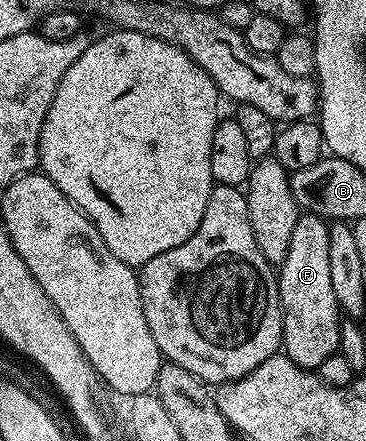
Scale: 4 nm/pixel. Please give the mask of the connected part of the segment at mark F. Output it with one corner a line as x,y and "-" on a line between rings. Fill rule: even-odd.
298,214
287,257
279,264
277,292
281,298
281,337
284,354
304,371
313,371
327,357
338,354
343,312
331,289
331,264
327,258
329,223
319,215

